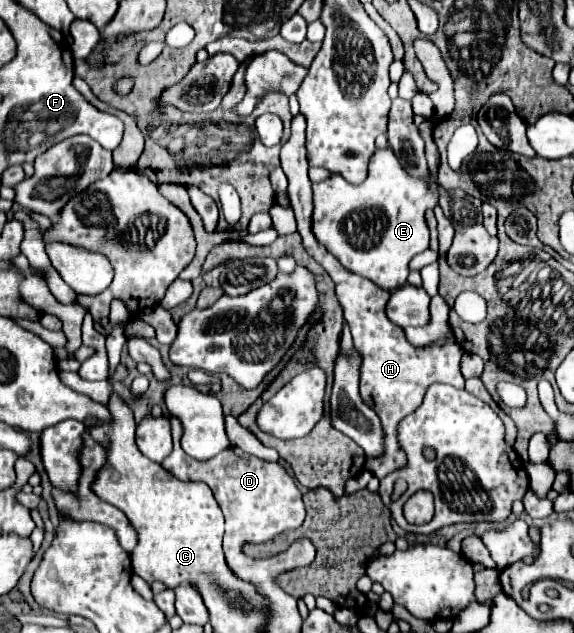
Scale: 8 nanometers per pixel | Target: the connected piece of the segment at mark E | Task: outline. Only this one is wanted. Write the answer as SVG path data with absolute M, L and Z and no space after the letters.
M384 148L384 150L376 150L374 156L370 158L368 178L362 184L354 186L354 184L348 184L340 174L332 174L328 180L312 184L312 190L314 190L312 232L314 232L316 240L328 252L332 252L346 270L376 282L380 288L392 292L392 290L404 286L408 272L410 272L408 262L416 254L420 254L428 248L430 234L428 234L424 210L434 208L438 202L434 180L430 178L430 184L428 184L424 180L408 176L406 170L402 170L398 158L392 154L392 150Z

